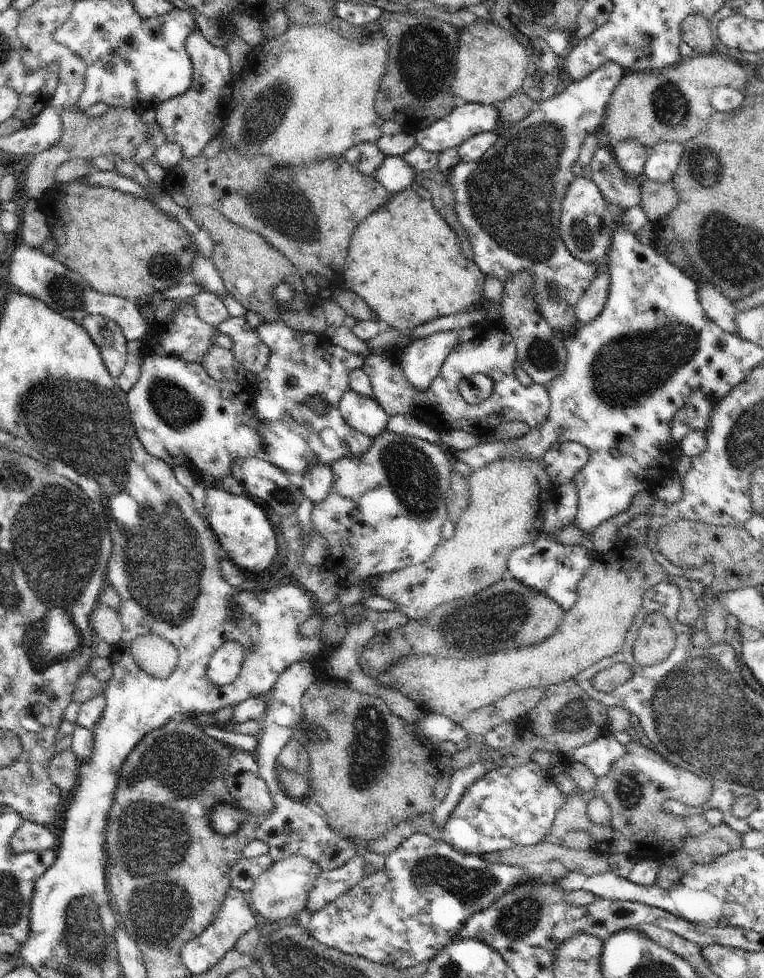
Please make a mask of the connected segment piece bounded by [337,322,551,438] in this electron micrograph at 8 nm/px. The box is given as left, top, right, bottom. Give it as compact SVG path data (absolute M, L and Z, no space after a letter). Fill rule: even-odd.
M482 322L463 330L463 338L458 346L446 357L439 375L422 391L415 389L403 374L398 356L394 354L369 355L362 370L370 378L372 396L358 394L348 390L341 396L337 404L344 420L357 431L372 438L381 435L391 416L403 414L418 414L439 418L442 426L464 431L468 434L486 434L490 428L498 428L506 422L526 422L530 427L541 425L548 416L551 398L544 385L532 383L523 385L516 376L517 344L513 336L502 323ZM482 373L489 376L493 382L491 395L477 405L466 402L460 394L458 385L463 378L471 374Z

